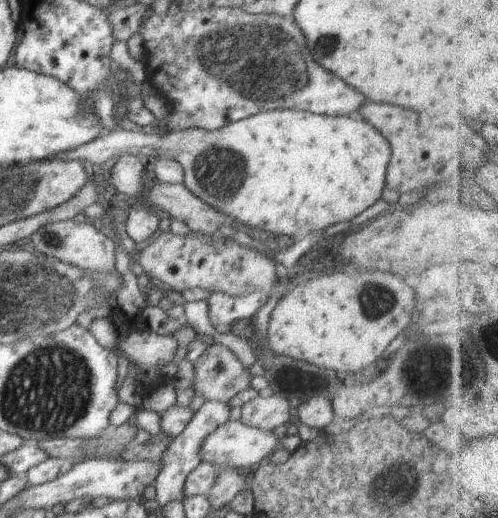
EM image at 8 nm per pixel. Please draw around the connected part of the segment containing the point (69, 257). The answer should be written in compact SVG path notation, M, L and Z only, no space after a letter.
M74 218L65 221L54 220L39 228L28 238L35 251L41 255L57 258L65 264L72 264L89 270L89 272L113 272L116 269L115 246L113 239L106 236L99 230L97 223L93 221L78 221Z

